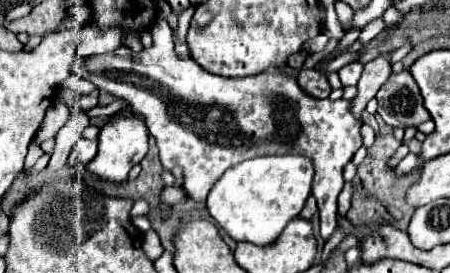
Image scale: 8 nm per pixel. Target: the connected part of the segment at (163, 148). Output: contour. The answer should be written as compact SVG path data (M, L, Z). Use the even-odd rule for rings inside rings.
M158 18L154 24L154 36L150 38L148 32L142 32L142 46L144 50L132 52L126 46L120 46L112 52L98 54L98 56L80 56L74 66L72 74L90 80L96 88L116 94L134 108L134 112L142 114L150 134L156 138L160 150L160 162L164 168L182 166L186 176L186 188L190 198L196 202L204 202L210 188L216 180L234 164L244 162L246 158L254 156L270 156L270 154L302 154L308 156L314 164L314 180L312 180L312 194L318 200L320 212L320 234L322 238L330 238L332 232L338 228L336 222L336 200L344 186L342 168L352 160L354 152L362 146L362 120L356 118L350 110L350 100L330 100L330 98L314 98L308 96L300 86L298 80L284 72L284 68L274 68L260 72L256 76L244 78L224 78L206 72L200 68L192 58L180 58L174 50L172 30L164 18Z

